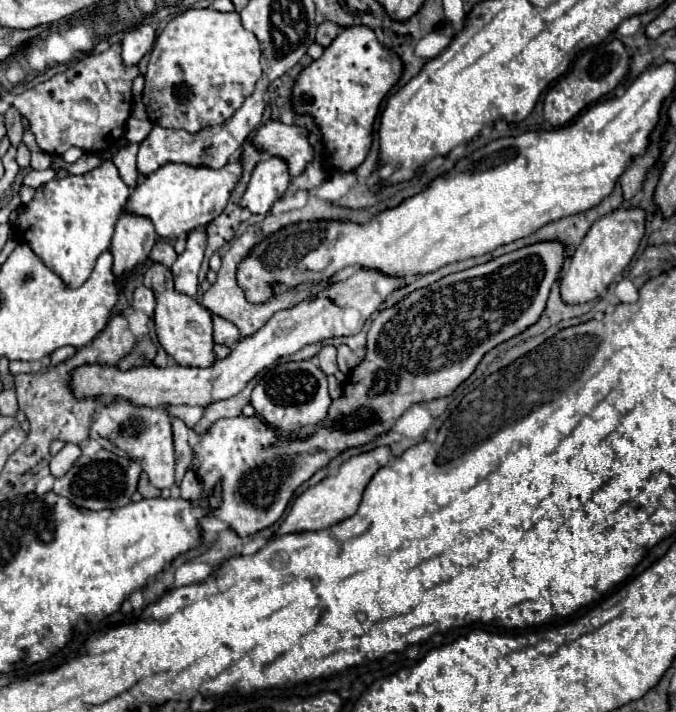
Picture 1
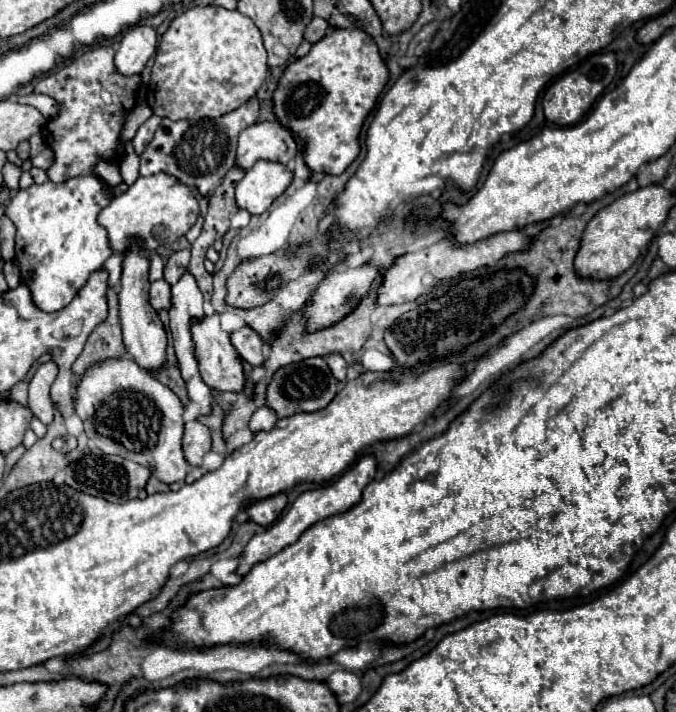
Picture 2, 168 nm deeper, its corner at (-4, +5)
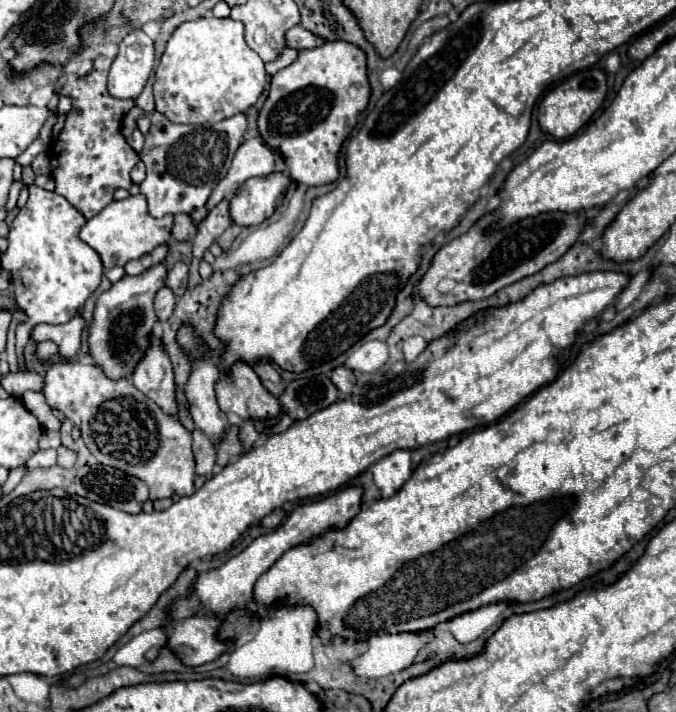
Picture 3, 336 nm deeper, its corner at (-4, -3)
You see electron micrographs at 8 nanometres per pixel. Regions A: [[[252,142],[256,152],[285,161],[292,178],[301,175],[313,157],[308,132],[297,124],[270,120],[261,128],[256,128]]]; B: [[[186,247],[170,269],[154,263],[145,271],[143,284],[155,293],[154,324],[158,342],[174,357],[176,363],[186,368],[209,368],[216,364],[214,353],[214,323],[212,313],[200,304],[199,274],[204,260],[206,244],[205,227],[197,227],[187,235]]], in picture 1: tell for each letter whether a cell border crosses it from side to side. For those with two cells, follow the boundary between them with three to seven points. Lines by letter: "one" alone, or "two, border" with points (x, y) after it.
A: one
B: two, border (170, 269), (173, 287), (185, 295), (198, 298)

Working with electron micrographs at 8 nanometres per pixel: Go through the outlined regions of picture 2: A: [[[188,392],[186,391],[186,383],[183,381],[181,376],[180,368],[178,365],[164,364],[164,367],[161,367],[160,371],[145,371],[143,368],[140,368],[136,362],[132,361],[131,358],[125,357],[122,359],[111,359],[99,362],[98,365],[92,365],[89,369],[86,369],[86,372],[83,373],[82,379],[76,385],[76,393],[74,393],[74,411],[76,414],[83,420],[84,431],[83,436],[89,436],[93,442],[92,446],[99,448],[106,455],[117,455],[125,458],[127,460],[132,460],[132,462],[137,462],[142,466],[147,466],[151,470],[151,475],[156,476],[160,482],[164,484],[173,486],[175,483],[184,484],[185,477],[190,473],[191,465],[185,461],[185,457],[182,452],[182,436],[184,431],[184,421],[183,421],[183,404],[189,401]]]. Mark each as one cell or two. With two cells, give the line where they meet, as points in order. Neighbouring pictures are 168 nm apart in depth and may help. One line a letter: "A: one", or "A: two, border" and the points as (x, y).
A: two, border (148, 373), (164, 383), (183, 403)

